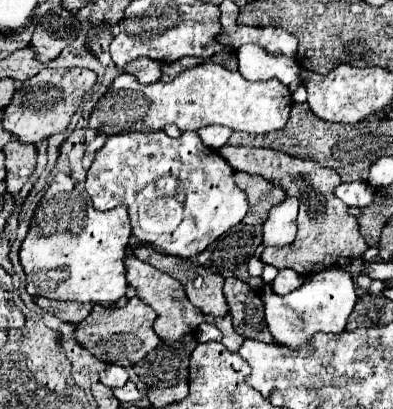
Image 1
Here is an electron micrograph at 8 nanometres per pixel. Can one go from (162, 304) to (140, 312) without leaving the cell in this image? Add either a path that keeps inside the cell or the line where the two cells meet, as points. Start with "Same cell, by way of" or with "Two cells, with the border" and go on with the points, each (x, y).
Two cells, with the border (136, 295), (137, 298), (146, 302), (156, 312), (153, 328), (162, 341)

